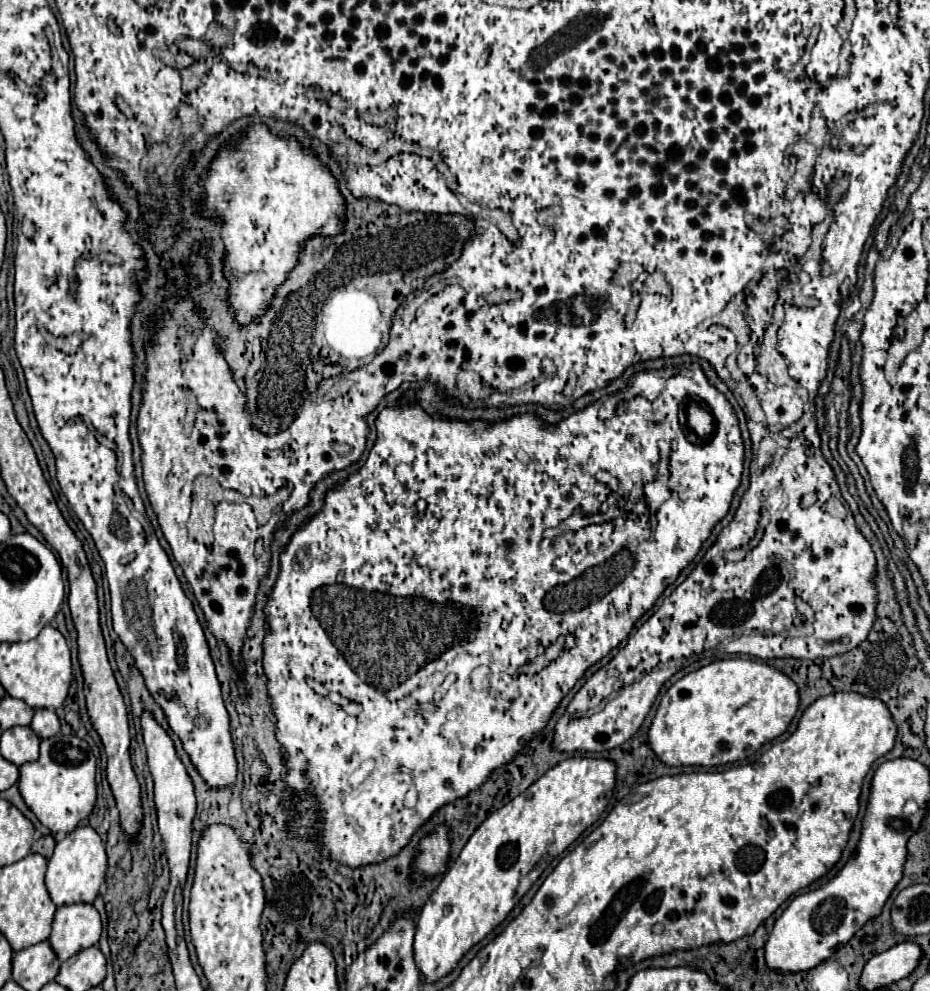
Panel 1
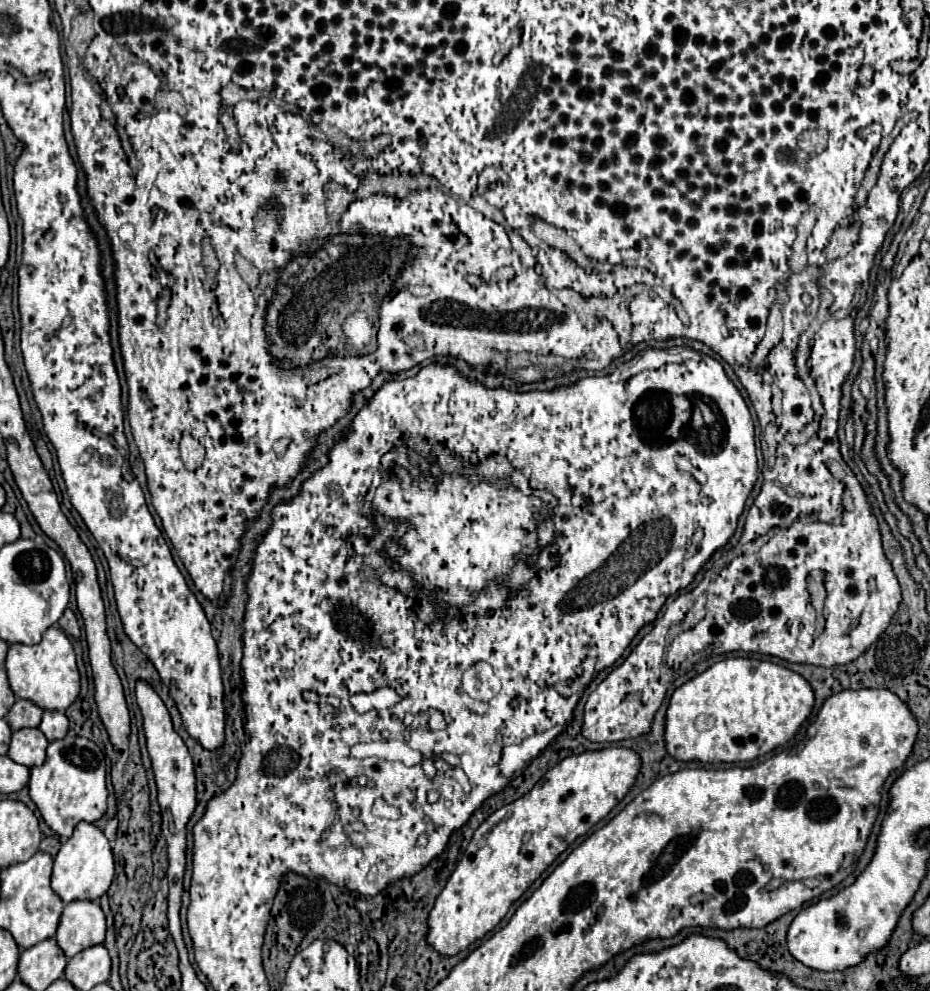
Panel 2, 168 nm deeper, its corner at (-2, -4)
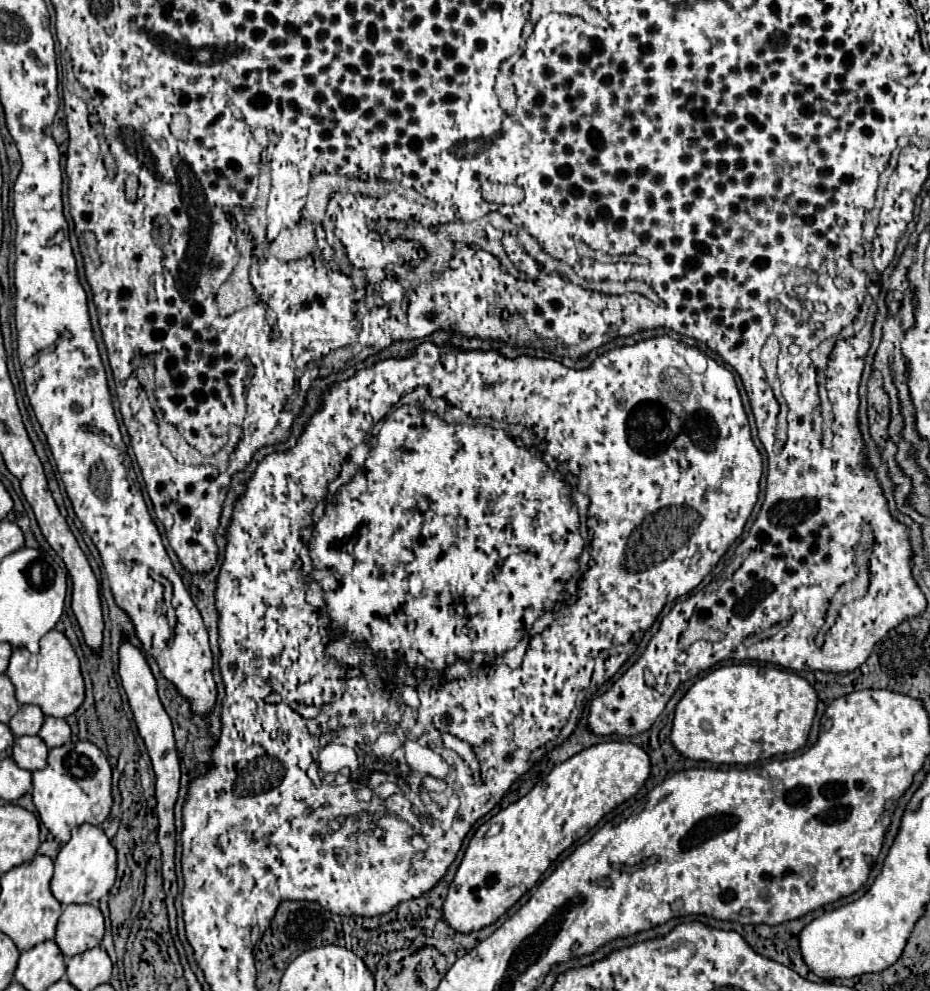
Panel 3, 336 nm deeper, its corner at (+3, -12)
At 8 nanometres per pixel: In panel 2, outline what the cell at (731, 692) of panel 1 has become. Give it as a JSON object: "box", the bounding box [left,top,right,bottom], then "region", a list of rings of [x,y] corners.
{"box":[666,659,814,763],"region":[[[724,659],[672,693],[666,709],[666,751],[684,763],[752,761],[788,743],[812,705],[814,693],[798,673],[760,659]]]}

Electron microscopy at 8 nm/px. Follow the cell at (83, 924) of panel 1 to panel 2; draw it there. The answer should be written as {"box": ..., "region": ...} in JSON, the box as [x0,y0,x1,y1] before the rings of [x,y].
{"box":[56,901,106,959],"region":[[[74,901],[62,911],[56,943],[70,959],[86,947],[100,945],[106,935],[106,919],[98,901]]]}

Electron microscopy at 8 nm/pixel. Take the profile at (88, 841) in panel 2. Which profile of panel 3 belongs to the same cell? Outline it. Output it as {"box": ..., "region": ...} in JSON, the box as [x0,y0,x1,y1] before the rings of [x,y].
{"box":[51,823,117,905],"region":[[[83,823],[81,827],[73,829],[71,841],[61,847],[57,859],[55,859],[55,875],[51,879],[51,891],[59,903],[71,905],[71,903],[89,903],[97,905],[103,895],[109,893],[109,889],[115,883],[115,871],[117,871],[117,851],[103,833],[101,827],[95,827],[91,823]]]}

